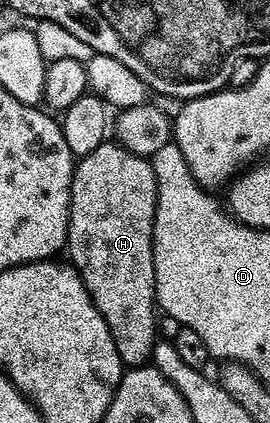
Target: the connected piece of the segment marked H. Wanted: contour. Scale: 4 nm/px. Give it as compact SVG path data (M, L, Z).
M106 139L102 145L96 147L94 151L77 158L72 175L72 191L70 192L70 218L68 219L68 235L66 236L65 252L70 253L69 264L80 275L92 303L96 303L96 311L108 323L108 331L112 331L112 343L116 343L116 351L120 355L123 366L142 367L151 360L153 347L158 333L158 321L154 318L156 314L156 267L154 266L154 256L152 255L152 227L154 226L154 216L156 215L156 175L152 171L149 160L138 154L128 151L114 139Z

